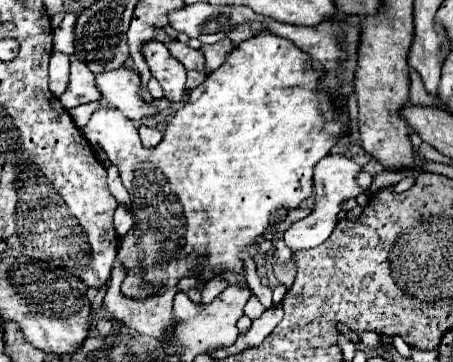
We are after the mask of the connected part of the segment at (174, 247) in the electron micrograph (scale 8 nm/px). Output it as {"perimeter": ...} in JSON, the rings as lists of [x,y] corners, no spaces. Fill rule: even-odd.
{"perimeter":[[[261,32],[261,34],[241,42],[239,46],[233,48],[229,58],[215,72],[211,72],[195,90],[189,92],[189,98],[187,98],[185,106],[179,108],[177,114],[167,122],[167,130],[163,134],[163,140],[153,148],[145,148],[141,144],[139,132],[137,132],[137,126],[135,126],[133,120],[125,118],[119,110],[113,110],[109,106],[99,106],[93,112],[91,120],[83,126],[85,138],[91,140],[91,142],[101,144],[107,158],[119,168],[121,182],[129,192],[131,216],[135,220],[137,230],[141,232],[139,242],[137,242],[141,270],[143,270],[141,278],[143,278],[143,286],[145,288],[151,286],[153,294],[159,294],[159,292],[163,292],[163,290],[167,290],[171,286],[177,286],[181,278],[191,278],[195,274],[203,274],[207,270],[215,270],[215,268],[221,268],[223,272],[233,272],[233,274],[245,276],[247,268],[245,268],[245,262],[241,260],[241,254],[243,252],[255,254],[259,250],[259,244],[261,244],[261,238],[263,238],[265,230],[269,230],[273,224],[281,222],[281,218],[285,216],[287,210],[297,208],[305,198],[309,198],[313,194],[313,182],[311,182],[313,168],[335,146],[335,140],[337,140],[339,132],[343,132],[343,126],[341,126],[341,122],[335,120],[337,112],[331,106],[331,102],[327,100],[327,96],[317,90],[317,80],[321,76],[321,66],[315,64],[315,68],[313,68],[311,64],[307,64],[307,60],[309,60],[309,56],[303,50],[299,50],[293,42],[289,42],[285,38],[279,38],[275,34],[269,34],[269,32]],[[199,262],[203,262],[203,266],[197,270]]]}

